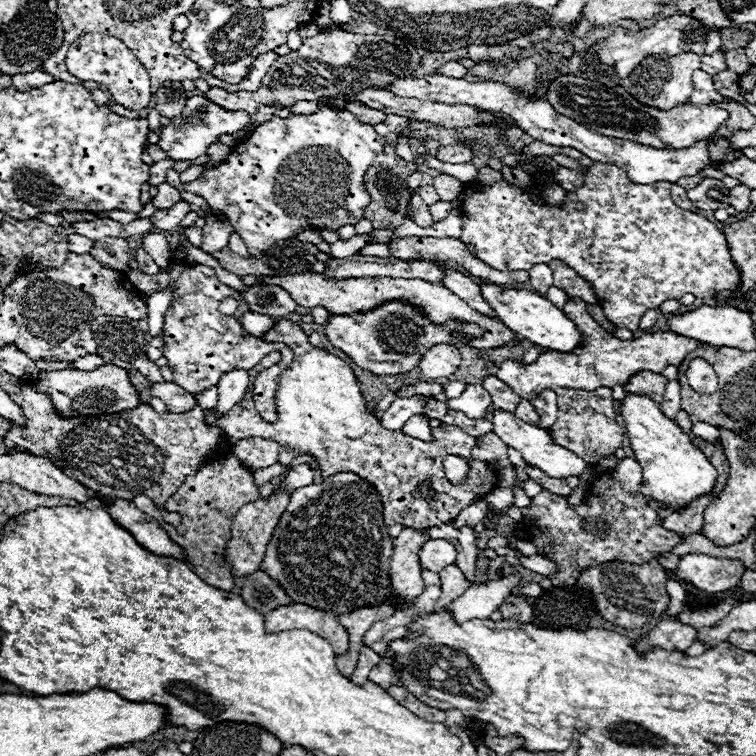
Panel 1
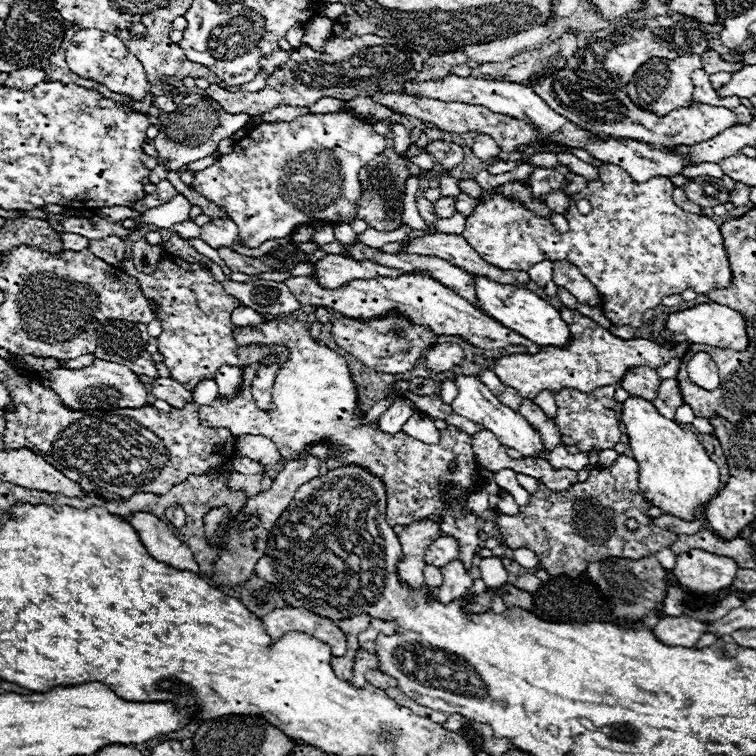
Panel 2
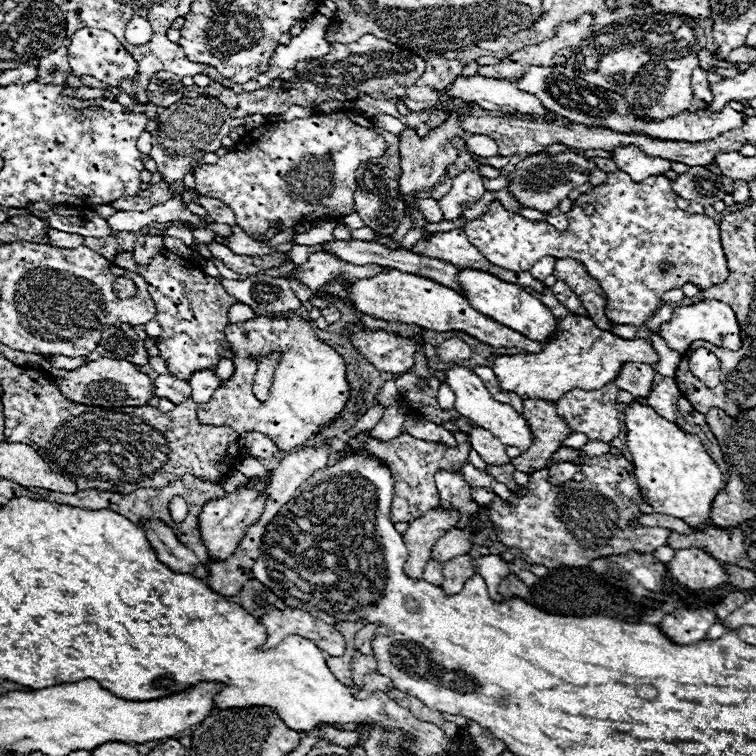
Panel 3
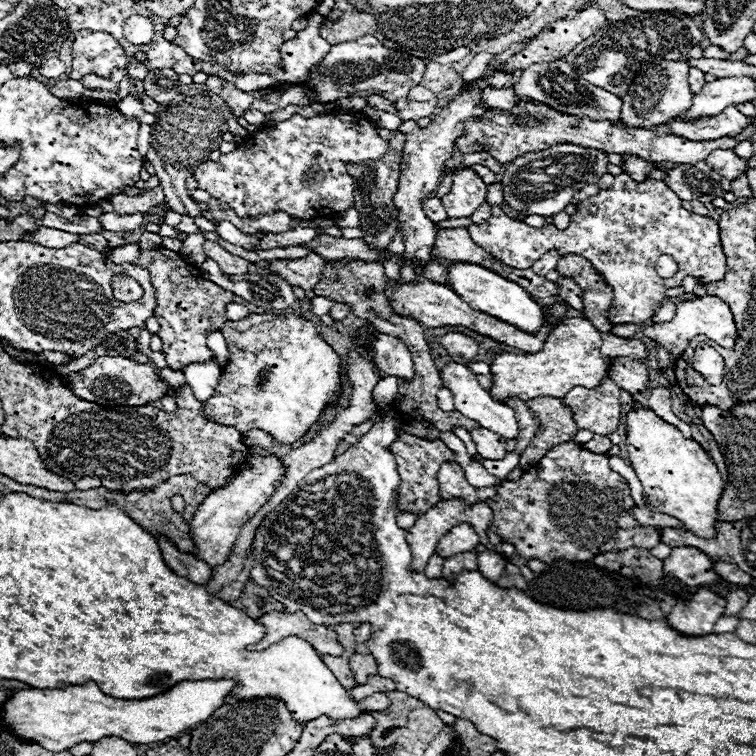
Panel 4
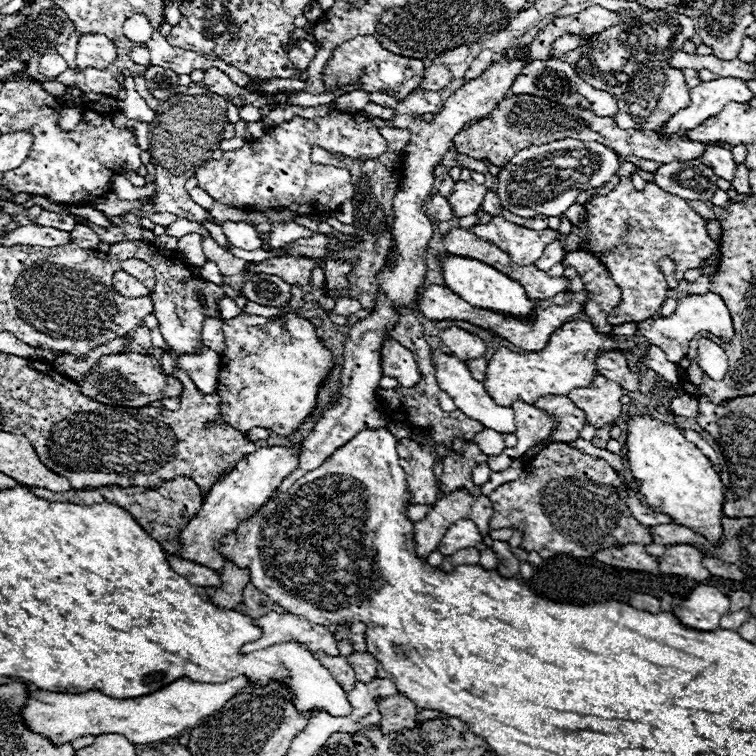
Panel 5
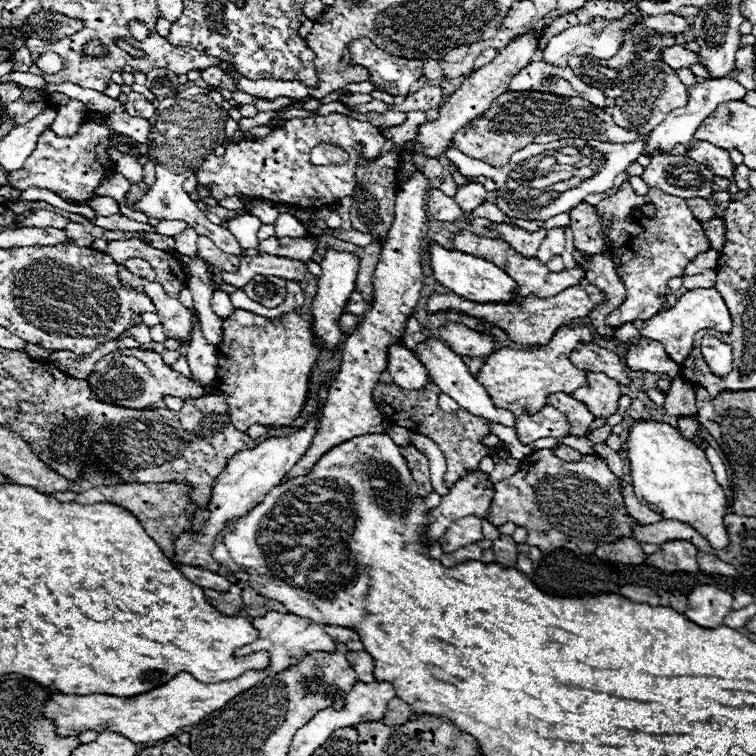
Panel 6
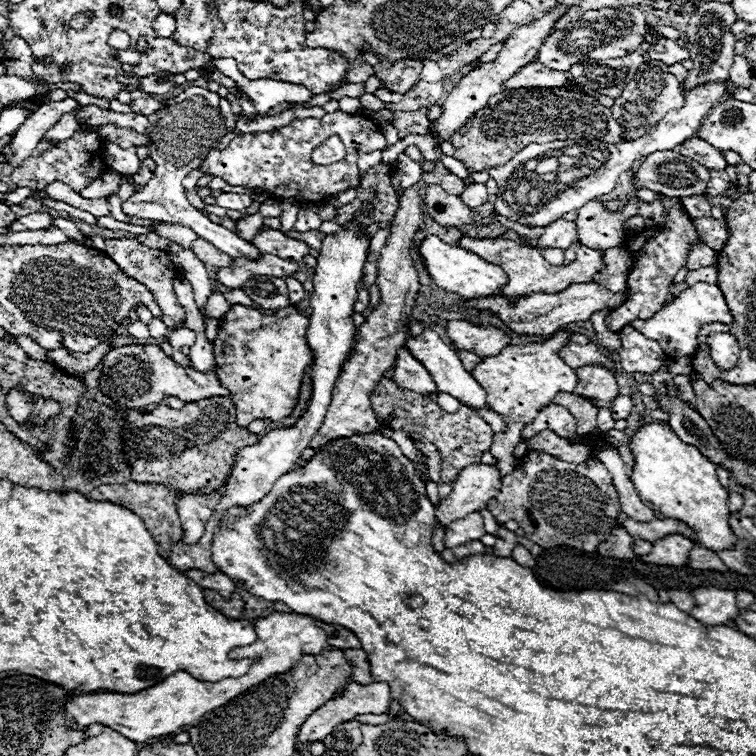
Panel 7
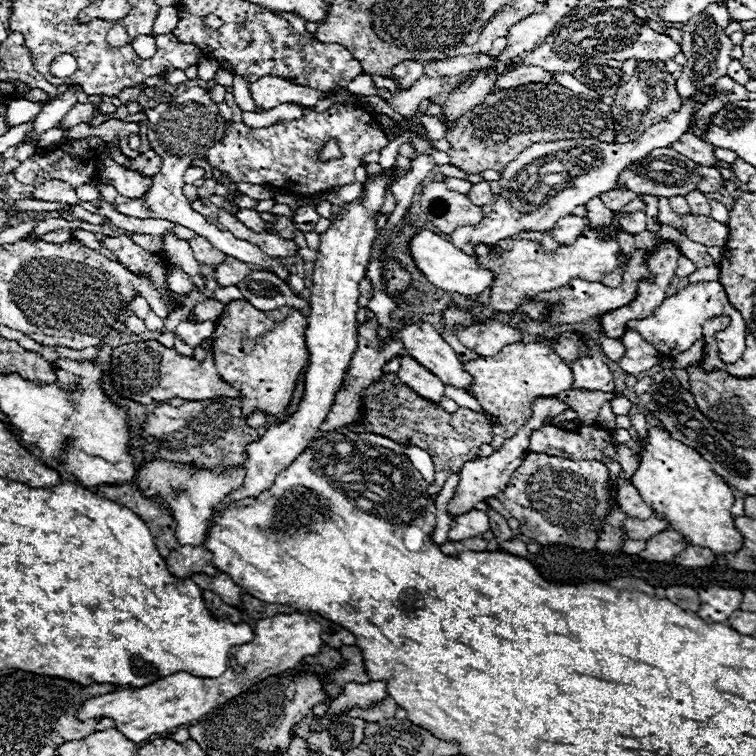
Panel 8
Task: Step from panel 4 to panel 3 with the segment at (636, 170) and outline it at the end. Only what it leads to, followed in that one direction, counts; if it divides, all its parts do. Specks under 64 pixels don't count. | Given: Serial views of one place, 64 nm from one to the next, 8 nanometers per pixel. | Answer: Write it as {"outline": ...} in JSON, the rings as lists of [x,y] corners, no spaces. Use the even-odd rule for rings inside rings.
{"outline":[[[624,146],[624,148],[616,148],[612,152],[612,160],[616,162],[618,170],[628,172],[628,176],[634,182],[642,182],[648,176],[656,176],[656,174],[664,174],[666,170],[670,170],[670,160],[662,160],[662,158],[654,158],[654,156],[646,156],[640,148],[636,146]]]}

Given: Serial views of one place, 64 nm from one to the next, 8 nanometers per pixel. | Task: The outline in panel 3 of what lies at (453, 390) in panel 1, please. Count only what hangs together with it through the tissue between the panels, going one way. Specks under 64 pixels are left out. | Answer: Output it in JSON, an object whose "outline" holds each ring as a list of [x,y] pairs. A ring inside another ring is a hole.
{"outline":[[[448,384],[440,386],[440,390],[438,390],[438,404],[444,406],[444,410],[452,408],[452,404],[454,404],[454,392],[448,388]]]}

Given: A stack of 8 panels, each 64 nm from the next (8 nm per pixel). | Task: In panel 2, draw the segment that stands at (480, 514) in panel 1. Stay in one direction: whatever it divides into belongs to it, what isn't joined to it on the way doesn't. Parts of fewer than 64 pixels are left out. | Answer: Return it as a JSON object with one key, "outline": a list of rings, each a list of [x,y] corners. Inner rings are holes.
{"outline":[[[480,486],[480,490],[472,492],[468,496],[468,508],[474,512],[474,514],[482,514],[484,510],[490,508],[490,494],[486,492],[484,486]]]}

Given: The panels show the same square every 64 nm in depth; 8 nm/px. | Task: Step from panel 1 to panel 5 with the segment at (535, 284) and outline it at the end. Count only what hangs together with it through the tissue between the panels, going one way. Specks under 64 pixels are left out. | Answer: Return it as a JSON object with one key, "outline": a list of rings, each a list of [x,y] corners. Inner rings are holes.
{"outline":[[[556,240],[556,242],[550,242],[546,248],[544,248],[544,252],[542,252],[542,256],[538,258],[538,262],[536,262],[536,268],[538,270],[550,270],[556,262],[560,262],[564,258],[564,248],[560,246],[560,240]]]}

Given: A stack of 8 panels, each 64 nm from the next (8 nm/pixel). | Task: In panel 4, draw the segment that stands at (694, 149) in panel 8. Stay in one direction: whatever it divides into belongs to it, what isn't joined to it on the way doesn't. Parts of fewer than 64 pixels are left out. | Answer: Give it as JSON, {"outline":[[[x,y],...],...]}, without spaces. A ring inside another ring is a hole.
{"outline":[[[712,150],[712,154],[708,154],[706,158],[708,166],[712,166],[712,170],[716,170],[720,176],[732,180],[736,178],[742,170],[748,170],[746,160],[740,160],[732,150]]]}

